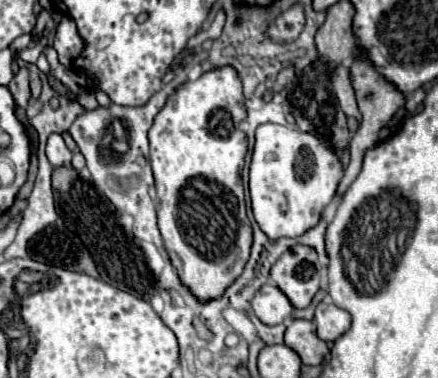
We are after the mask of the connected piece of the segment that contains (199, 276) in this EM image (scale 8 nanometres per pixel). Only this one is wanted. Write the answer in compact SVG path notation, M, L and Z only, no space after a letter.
M231 65L201 73L195 81L181 83L155 115L149 129L149 161L157 189L157 219L165 249L181 281L201 301L219 297L243 271L251 251L251 223L245 213L241 167L247 153L247 135L241 131L241 121L247 119L241 79Z

